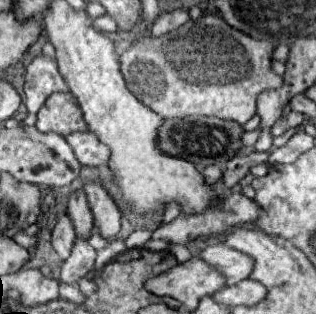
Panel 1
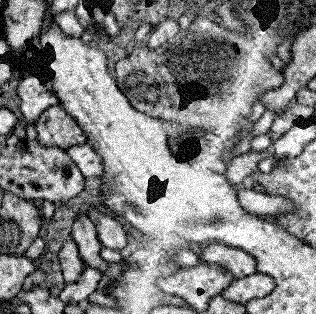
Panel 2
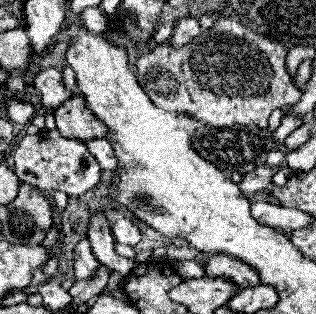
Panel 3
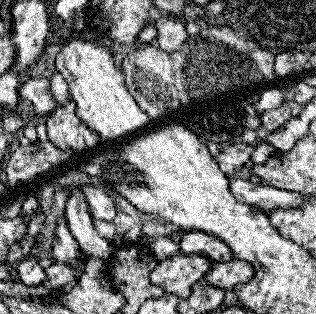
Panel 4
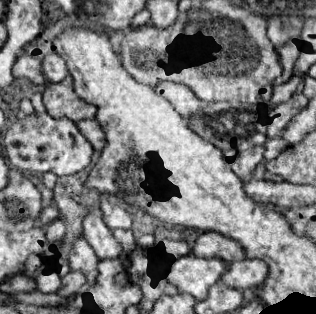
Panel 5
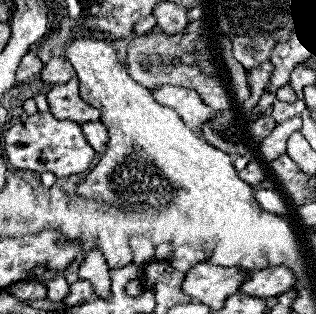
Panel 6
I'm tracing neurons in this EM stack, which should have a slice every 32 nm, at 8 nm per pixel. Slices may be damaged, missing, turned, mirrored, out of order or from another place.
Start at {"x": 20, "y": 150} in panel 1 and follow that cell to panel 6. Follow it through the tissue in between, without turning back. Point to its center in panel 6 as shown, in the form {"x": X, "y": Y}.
{"x": 42, "y": 144}

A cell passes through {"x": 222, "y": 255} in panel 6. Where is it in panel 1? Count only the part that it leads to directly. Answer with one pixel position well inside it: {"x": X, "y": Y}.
{"x": 236, "y": 267}

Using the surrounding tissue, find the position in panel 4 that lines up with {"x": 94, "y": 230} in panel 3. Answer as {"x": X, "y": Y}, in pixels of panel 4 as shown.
{"x": 69, "y": 202}

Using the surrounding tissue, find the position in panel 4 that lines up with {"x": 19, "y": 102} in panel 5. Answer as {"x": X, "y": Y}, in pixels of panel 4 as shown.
{"x": 24, "y": 128}

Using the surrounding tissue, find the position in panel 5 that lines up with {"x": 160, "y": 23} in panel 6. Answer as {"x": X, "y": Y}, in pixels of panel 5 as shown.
{"x": 151, "y": 18}

